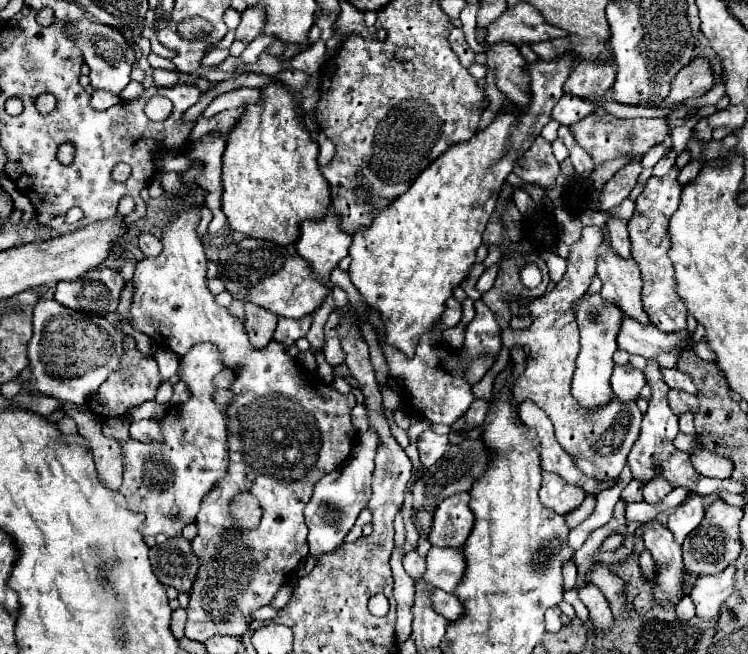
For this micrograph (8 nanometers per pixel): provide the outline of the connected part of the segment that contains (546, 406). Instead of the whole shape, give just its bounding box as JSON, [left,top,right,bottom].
[502,227,642,481]

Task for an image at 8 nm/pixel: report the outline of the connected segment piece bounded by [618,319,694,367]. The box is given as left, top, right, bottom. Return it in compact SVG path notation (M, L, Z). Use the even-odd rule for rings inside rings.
M624 319L618 335L618 347L630 355L658 359L660 367L676 367L678 357L684 349L688 349L688 339L692 339L692 335L694 333L690 331L662 333L654 323L642 325L634 319Z

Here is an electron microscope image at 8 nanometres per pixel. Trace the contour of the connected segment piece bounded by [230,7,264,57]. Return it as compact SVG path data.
M250 7L242 13L242 21L236 29L236 39L230 47L232 57L240 57L240 53L248 47L250 41L254 41L264 27L264 11L260 7Z

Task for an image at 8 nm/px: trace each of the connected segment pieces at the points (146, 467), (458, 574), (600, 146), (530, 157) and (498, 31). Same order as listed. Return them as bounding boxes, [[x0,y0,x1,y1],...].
[[120,343,228,535],[422,547,466,593],[570,113,670,165],[514,137,560,189],[486,3,568,47]]

